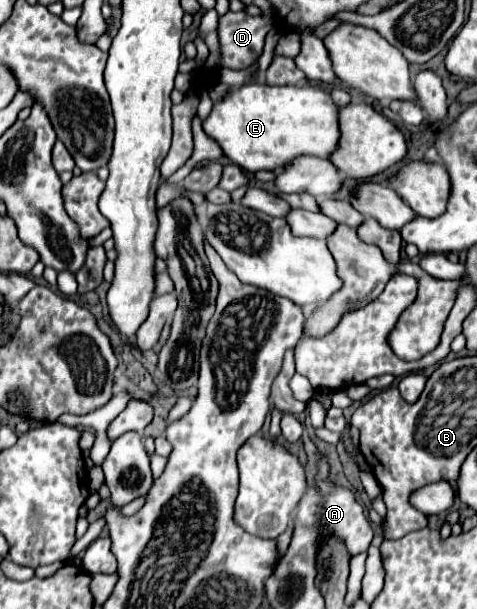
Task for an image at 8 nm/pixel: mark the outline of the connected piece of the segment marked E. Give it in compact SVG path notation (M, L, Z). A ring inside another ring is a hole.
M243 84L241 88L231 88L217 104L213 104L213 110L211 114L203 120L203 130L209 138L213 138L219 146L221 146L221 152L223 156L237 164L239 168L247 170L247 172L257 172L257 170L277 170L277 168L283 168L287 162L291 162L291 158L299 156L299 154L313 154L313 156L323 156L323 158L329 158L331 150L335 150L337 146L337 138L339 138L339 130L337 130L337 122L335 122L335 110L337 106L333 104L329 92L321 90L321 88L315 88L315 86L269 86L269 84Z

